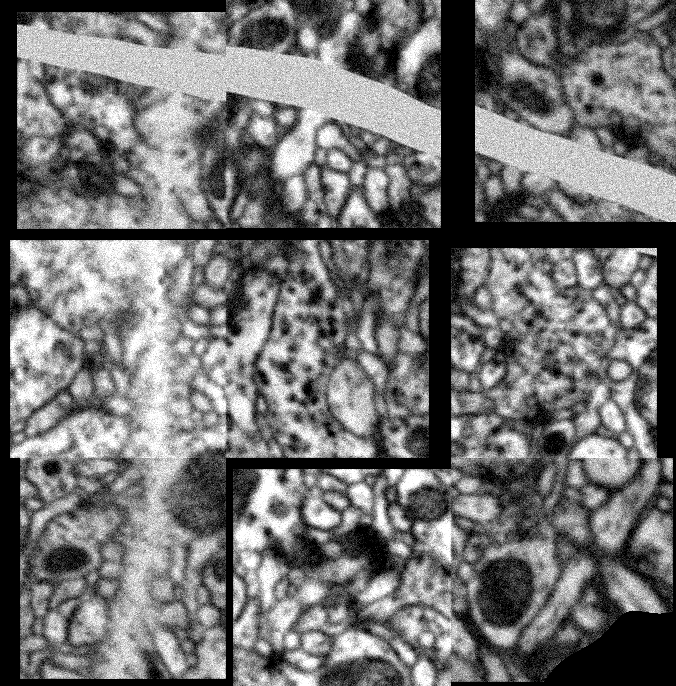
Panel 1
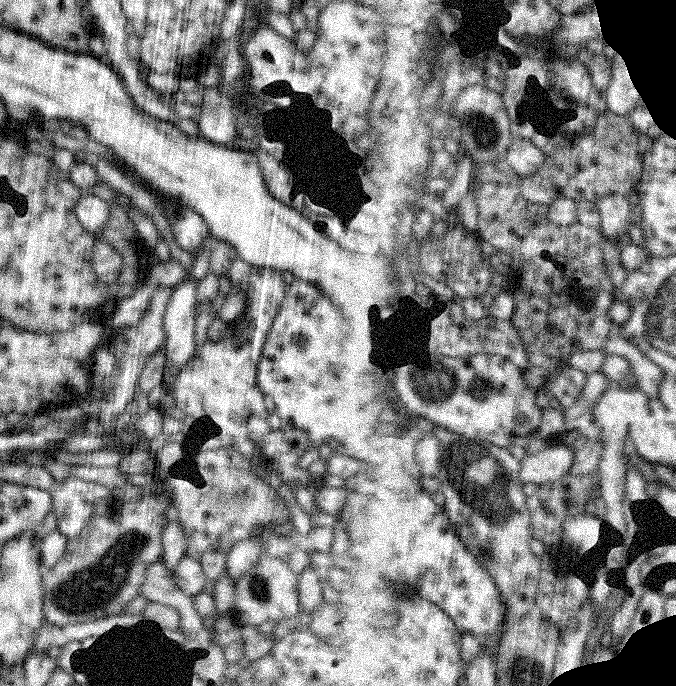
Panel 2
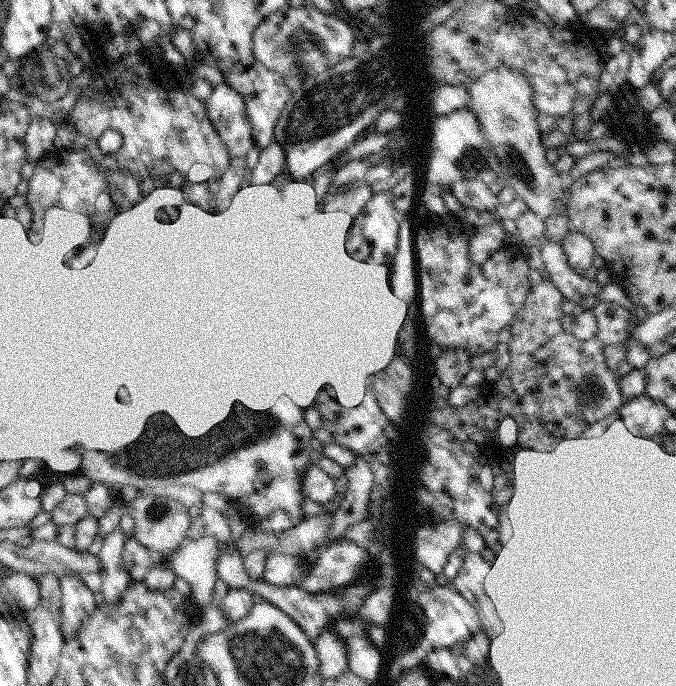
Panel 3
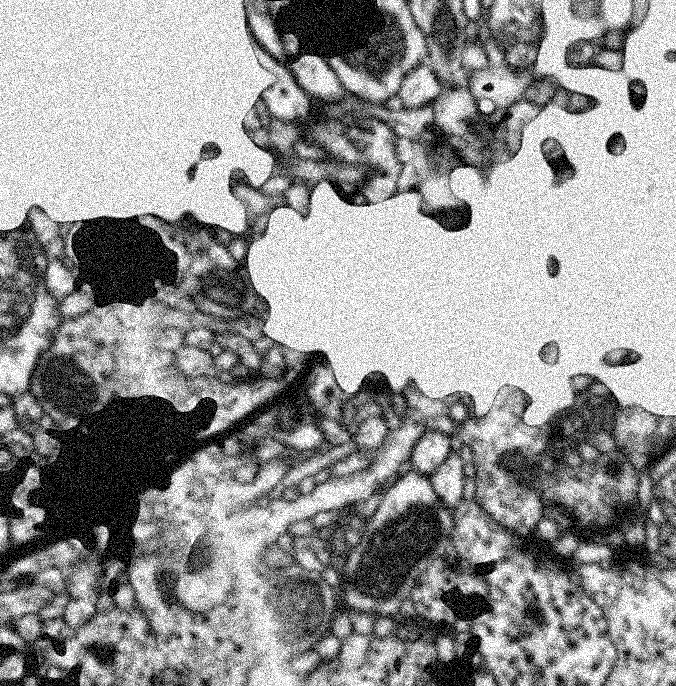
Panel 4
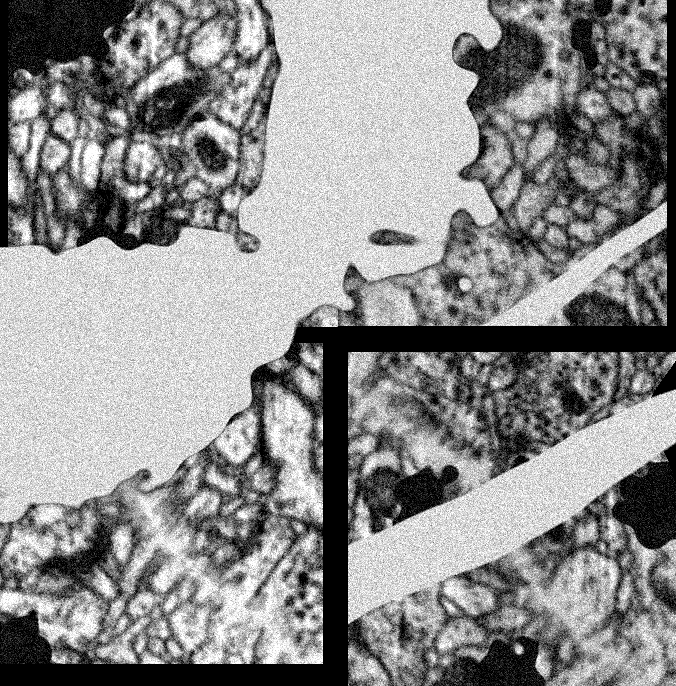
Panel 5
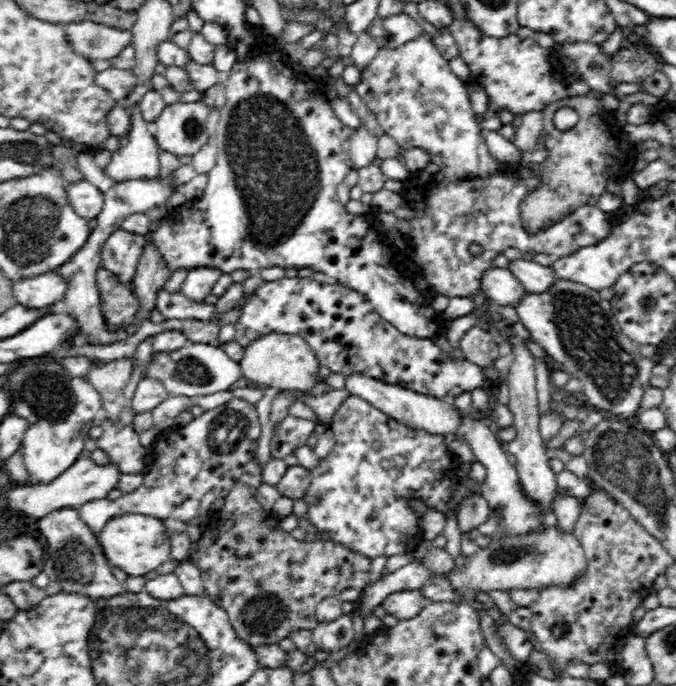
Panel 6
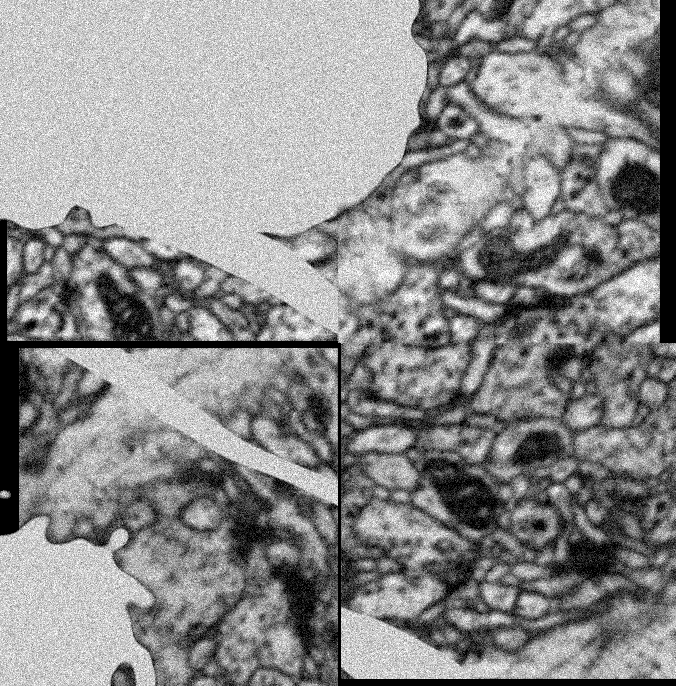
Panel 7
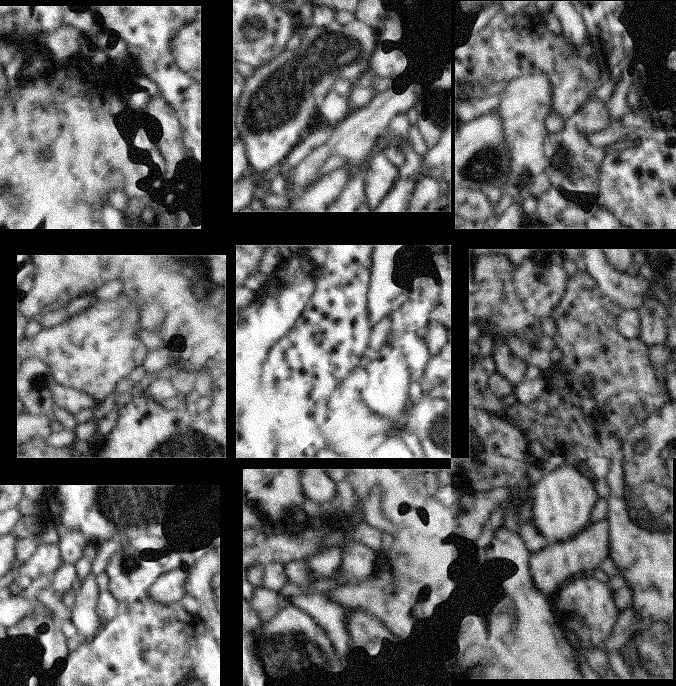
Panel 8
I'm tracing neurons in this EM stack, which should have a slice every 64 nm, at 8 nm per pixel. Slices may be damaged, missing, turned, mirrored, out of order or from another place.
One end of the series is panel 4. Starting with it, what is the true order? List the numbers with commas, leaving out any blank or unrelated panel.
4, 6, 3, 8, 1, 5, 7, 2

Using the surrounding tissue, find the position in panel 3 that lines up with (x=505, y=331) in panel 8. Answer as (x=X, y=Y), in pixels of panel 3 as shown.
(x=457, y=336)

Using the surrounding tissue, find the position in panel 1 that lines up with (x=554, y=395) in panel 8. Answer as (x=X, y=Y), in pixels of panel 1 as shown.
(x=515, y=365)

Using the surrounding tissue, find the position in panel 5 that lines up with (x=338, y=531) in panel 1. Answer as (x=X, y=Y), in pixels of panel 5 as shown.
(x=614, y=133)

